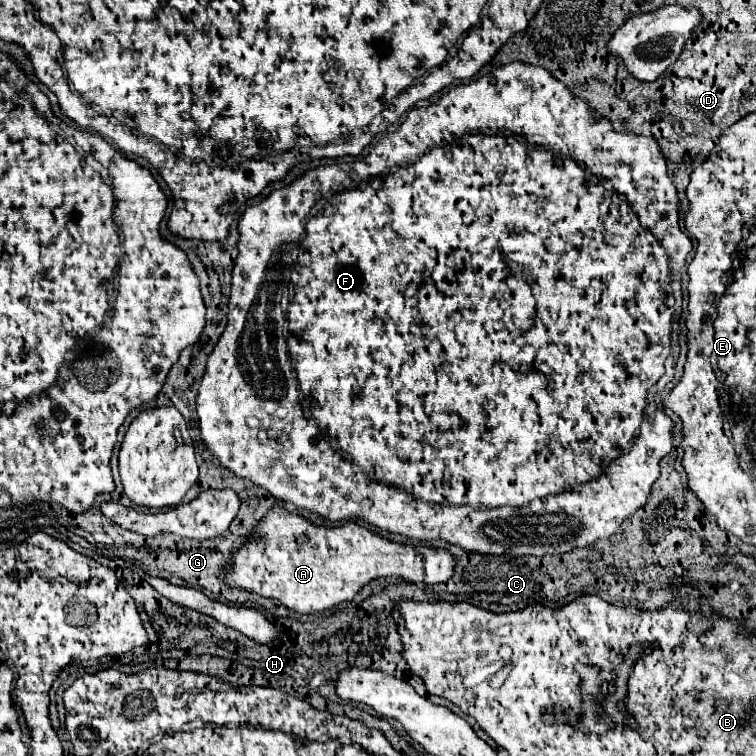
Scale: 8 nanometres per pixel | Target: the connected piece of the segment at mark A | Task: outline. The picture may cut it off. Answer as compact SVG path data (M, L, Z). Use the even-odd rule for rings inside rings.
M274 506L258 522L252 536L254 536L254 540L244 544L236 552L236 556L232 560L232 570L228 570L224 574L224 582L230 586L242 586L250 592L258 592L260 596L266 596L266 598L276 598L286 608L290 608L294 612L304 612L304 614L322 612L322 610L328 610L340 602L348 602L372 580L396 576L406 582L438 584L438 582L446 582L452 576L452 568L454 568L454 558L446 550L434 550L434 548L426 548L426 546L418 546L418 548L398 546L396 542L384 540L384 538L372 534L366 526L360 526L356 522L346 522L342 526L314 526L310 520L306 520L298 514L286 512L282 506Z

